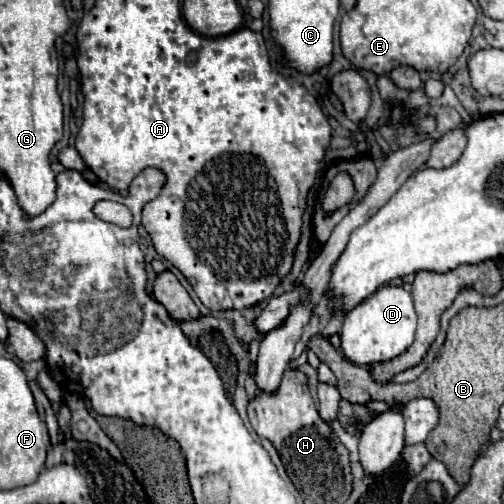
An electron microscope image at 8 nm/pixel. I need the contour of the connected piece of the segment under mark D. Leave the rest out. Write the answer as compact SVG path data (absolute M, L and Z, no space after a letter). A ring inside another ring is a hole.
M383 286L363 304L355 306L349 314L345 314L345 324L341 332L343 356L357 366L371 366L377 362L393 360L413 344L415 326L417 314L411 294L399 286Z

